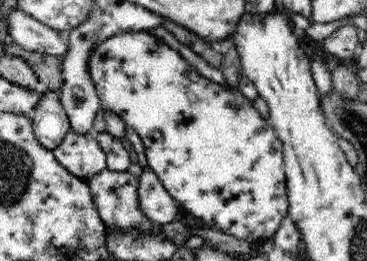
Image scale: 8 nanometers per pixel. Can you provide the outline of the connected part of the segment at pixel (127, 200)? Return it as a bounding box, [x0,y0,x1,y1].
[88,168,161,235]

